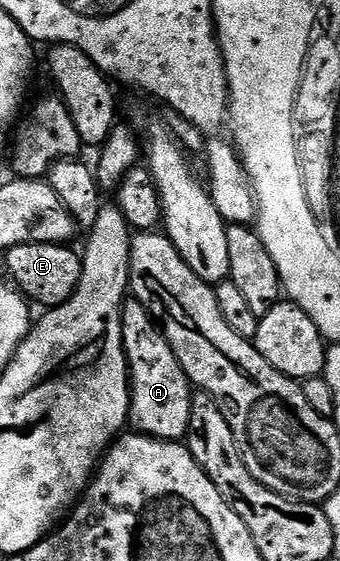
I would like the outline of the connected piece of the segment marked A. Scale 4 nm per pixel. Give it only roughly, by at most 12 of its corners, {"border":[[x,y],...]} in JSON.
{"border":[[121,307],[129,422],[164,442],[189,432],[187,379],[153,315]]}

